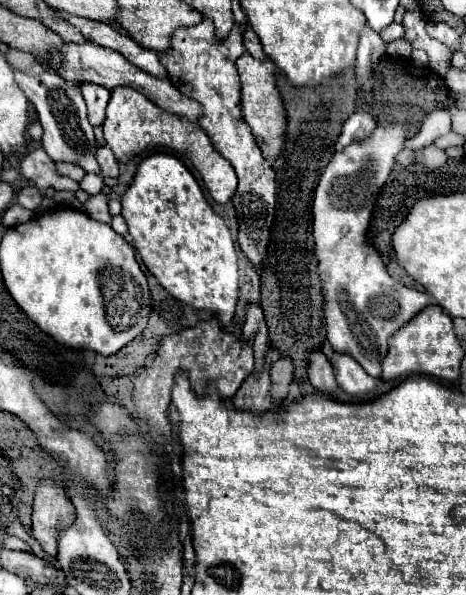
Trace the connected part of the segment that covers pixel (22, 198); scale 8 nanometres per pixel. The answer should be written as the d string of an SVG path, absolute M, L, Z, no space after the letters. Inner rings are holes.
M24 187L20 193L18 193L18 205L22 205L22 207L26 207L26 209L30 209L30 211L34 211L38 205L40 205L40 201L42 201L42 193L36 189L36 187Z

